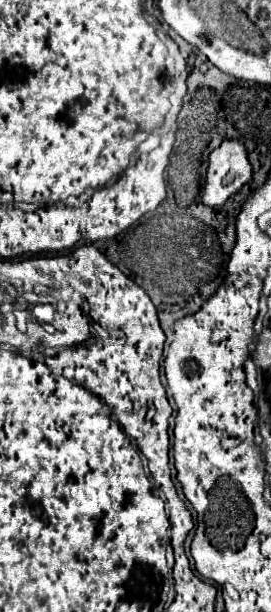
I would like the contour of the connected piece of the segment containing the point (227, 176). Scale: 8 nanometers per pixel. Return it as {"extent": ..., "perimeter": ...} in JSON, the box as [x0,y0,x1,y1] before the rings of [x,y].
{"extent":[201,140,251,208],"perimeter":[[[235,140],[223,142],[207,158],[201,204],[207,208],[219,208],[247,182],[251,182],[251,164],[243,144],[235,144]]]}

